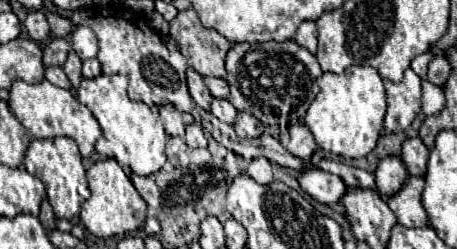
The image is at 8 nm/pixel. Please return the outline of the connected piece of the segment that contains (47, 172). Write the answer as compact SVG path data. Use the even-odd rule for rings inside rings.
M52 138L52 140L32 140L24 158L24 168L28 174L40 178L46 184L48 202L56 212L56 218L76 218L80 204L90 197L86 180L86 170L82 166L82 156L72 138Z

